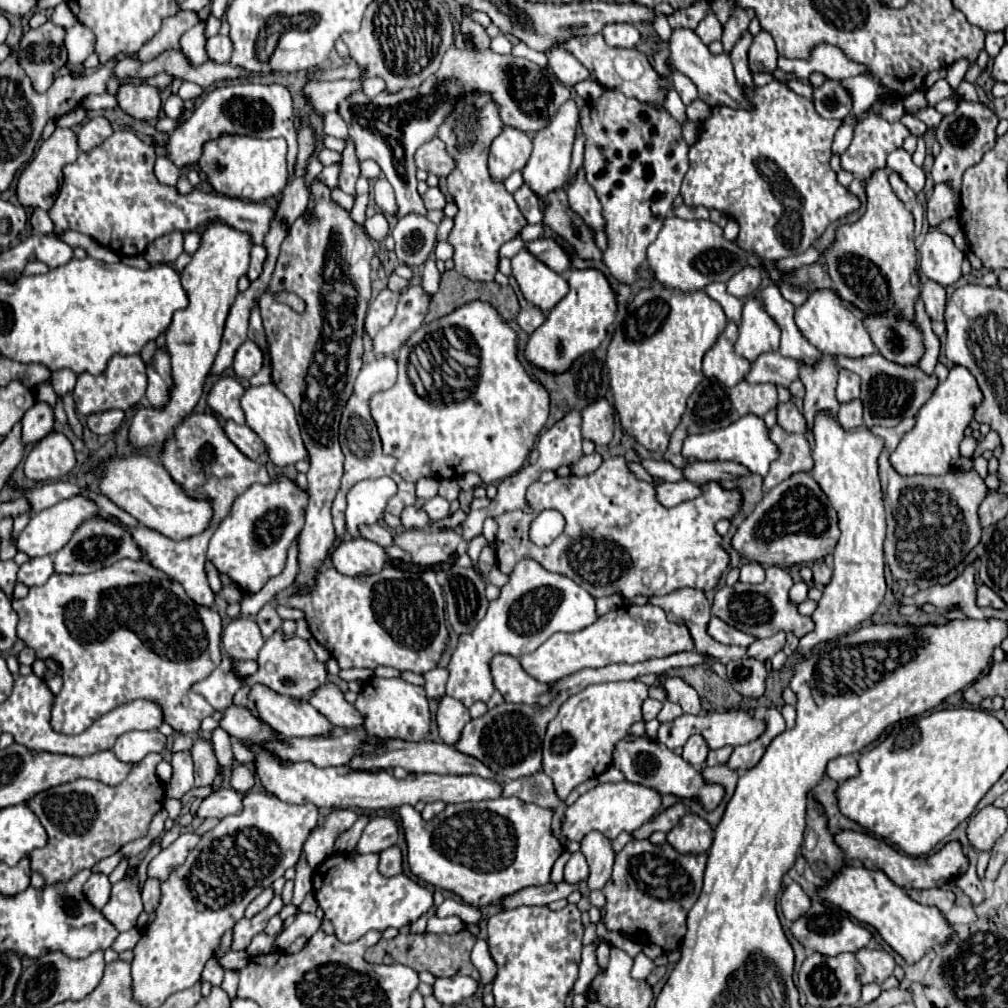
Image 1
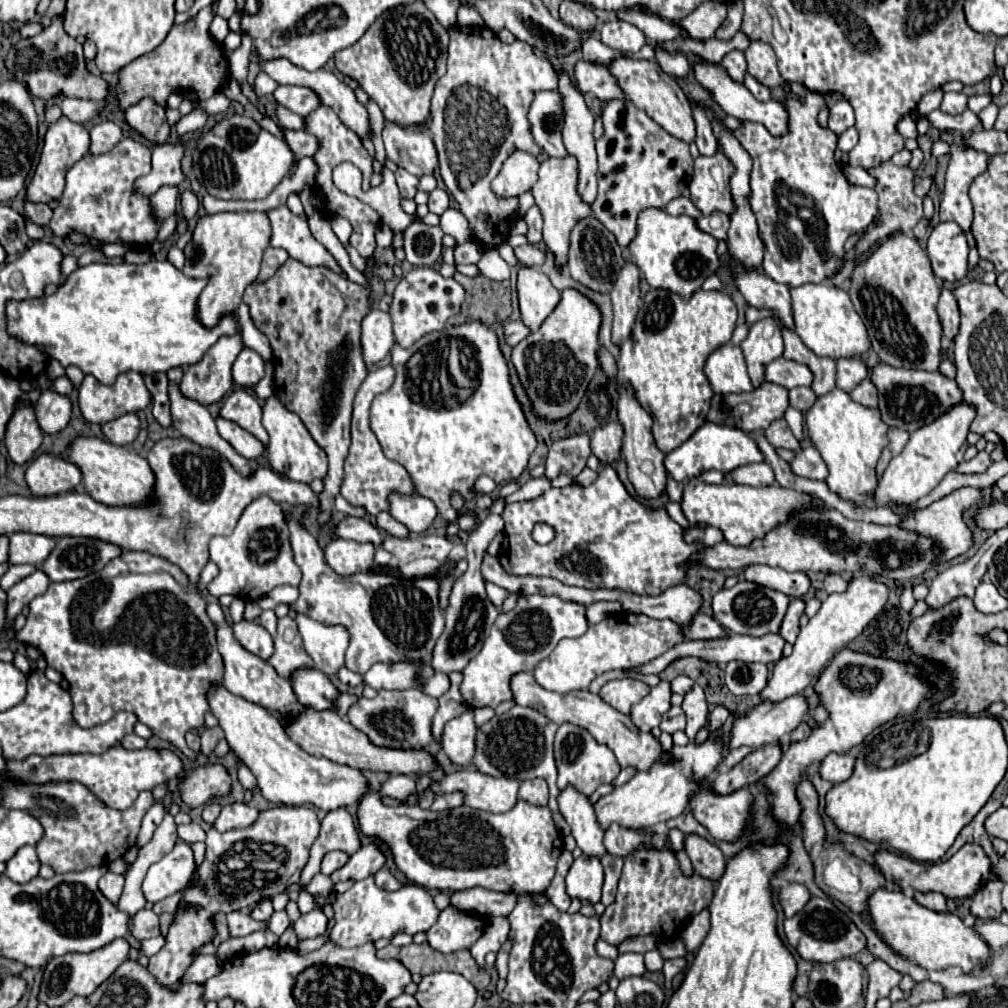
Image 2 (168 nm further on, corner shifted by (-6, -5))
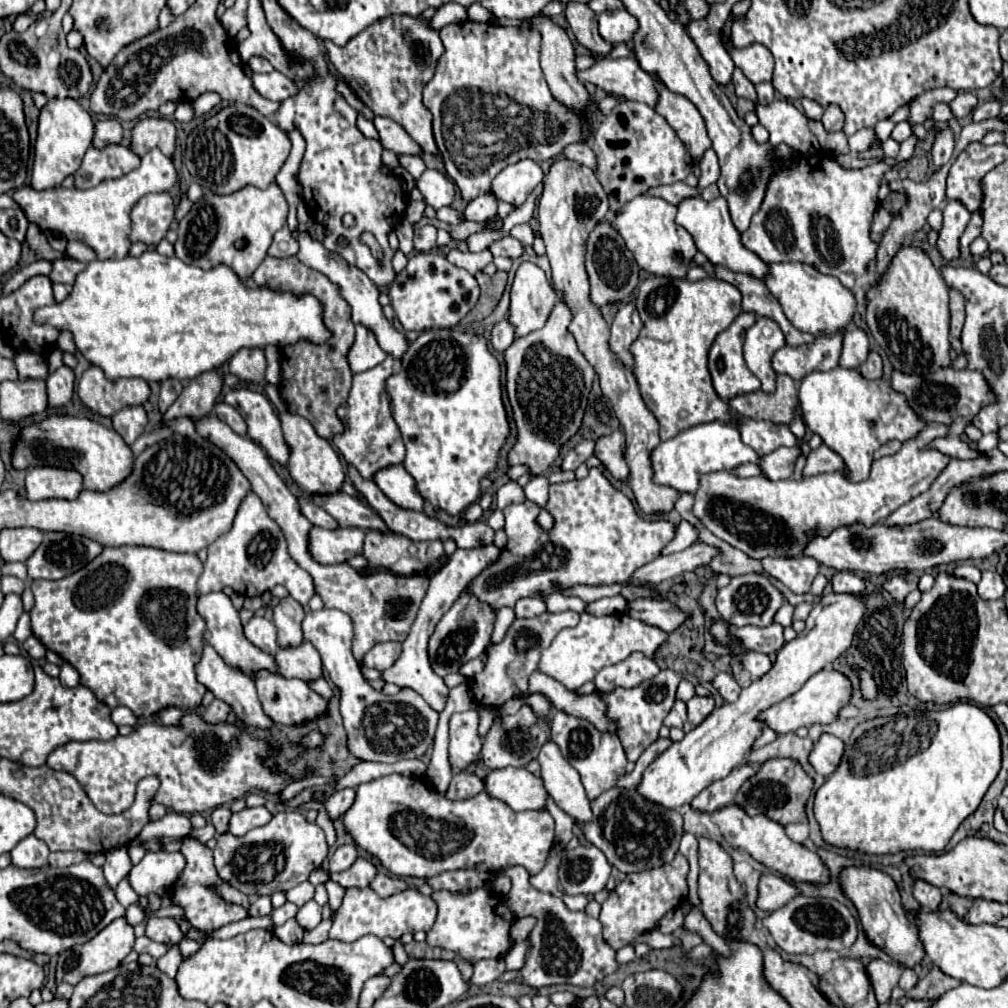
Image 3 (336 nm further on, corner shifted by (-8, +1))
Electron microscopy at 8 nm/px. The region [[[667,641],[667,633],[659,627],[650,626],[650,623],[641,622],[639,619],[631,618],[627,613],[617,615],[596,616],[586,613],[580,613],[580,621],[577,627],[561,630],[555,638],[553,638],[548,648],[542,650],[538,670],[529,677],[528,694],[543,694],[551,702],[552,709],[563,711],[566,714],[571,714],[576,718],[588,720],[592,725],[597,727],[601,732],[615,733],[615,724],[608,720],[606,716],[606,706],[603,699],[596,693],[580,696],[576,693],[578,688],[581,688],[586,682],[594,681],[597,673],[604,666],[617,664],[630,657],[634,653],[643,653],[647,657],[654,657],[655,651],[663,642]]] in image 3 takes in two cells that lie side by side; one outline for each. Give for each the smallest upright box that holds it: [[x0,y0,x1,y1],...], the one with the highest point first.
[[539,613,667,692],[528,669,615,733]]

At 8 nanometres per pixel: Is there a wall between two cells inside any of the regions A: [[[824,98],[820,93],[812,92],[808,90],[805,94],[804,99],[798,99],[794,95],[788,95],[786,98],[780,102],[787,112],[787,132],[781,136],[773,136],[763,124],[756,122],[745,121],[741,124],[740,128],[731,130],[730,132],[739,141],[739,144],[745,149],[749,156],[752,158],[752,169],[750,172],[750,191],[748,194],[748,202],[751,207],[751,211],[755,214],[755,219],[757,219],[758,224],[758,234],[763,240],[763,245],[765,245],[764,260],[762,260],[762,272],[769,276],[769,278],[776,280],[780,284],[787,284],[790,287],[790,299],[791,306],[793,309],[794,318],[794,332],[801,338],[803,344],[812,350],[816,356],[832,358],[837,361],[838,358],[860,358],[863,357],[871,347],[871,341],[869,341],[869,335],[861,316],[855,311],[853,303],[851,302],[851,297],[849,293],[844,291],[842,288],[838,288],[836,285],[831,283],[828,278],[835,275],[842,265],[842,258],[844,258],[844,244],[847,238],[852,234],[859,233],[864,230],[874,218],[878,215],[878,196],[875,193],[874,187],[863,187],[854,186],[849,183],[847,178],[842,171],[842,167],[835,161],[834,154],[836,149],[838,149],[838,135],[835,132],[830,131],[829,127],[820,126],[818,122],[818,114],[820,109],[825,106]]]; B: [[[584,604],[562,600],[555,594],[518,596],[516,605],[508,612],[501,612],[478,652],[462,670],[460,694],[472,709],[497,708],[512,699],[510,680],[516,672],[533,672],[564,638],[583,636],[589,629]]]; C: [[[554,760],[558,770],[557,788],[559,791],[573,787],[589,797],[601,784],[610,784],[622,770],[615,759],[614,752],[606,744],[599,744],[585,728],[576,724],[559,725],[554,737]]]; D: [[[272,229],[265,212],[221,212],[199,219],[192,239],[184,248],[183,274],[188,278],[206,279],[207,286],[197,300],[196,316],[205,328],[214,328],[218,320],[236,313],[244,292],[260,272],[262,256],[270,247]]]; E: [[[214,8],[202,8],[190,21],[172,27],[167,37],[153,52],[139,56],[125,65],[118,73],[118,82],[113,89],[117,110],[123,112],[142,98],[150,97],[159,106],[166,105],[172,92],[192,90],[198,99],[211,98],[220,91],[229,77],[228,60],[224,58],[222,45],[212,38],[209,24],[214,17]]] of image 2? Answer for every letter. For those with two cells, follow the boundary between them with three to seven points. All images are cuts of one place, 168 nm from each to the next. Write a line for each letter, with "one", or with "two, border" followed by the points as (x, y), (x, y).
A: two, border (827, 280), (817, 283), (802, 283), (798, 286), (790, 287)
B: one
C: one
D: one
E: one

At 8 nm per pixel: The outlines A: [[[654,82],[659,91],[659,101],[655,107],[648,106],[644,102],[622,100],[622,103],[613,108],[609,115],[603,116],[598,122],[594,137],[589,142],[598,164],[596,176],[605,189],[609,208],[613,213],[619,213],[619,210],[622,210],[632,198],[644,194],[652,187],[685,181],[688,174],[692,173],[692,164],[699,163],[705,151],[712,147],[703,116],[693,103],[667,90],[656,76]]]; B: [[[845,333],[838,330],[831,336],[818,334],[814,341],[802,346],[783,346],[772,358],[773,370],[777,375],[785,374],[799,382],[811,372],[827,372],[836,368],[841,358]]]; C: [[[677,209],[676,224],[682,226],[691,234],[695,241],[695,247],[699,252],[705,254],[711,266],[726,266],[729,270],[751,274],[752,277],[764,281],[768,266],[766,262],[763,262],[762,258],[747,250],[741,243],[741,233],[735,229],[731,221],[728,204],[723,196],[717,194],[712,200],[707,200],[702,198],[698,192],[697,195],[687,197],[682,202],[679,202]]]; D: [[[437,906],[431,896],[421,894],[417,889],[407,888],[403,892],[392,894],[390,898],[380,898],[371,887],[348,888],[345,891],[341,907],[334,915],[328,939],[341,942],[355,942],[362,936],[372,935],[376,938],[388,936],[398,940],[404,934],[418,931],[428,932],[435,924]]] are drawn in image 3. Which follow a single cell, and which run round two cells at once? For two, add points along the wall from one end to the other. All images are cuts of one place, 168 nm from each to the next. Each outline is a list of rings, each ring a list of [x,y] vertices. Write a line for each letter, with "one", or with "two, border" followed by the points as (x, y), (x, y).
A: two, border (654, 107), (675, 131), (693, 162)
B: one
C: one
D: one

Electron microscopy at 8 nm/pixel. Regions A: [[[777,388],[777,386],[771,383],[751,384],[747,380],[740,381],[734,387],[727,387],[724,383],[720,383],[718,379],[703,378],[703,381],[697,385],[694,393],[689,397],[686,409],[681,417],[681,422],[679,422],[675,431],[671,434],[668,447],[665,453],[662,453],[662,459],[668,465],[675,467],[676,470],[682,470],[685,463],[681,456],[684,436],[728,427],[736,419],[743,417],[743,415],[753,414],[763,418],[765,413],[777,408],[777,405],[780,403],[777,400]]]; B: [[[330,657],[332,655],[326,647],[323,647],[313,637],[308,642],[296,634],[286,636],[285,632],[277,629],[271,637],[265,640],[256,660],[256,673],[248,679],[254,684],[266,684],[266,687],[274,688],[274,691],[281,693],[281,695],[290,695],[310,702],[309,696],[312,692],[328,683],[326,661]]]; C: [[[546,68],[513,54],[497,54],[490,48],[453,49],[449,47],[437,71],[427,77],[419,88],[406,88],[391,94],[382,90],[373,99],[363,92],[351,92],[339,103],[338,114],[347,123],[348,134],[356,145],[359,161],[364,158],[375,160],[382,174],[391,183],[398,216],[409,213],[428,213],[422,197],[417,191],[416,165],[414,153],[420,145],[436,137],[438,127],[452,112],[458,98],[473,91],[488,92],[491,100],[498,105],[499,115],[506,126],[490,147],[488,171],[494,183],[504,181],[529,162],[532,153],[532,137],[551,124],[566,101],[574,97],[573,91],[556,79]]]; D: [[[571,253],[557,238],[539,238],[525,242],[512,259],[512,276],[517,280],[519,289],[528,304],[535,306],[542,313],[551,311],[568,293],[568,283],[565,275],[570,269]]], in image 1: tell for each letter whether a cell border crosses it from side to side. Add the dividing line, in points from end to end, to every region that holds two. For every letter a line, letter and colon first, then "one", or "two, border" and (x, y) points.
A: one
B: two, border (308, 642), (310, 651), (315, 659), (325, 664)
C: two, border (506, 126), (512, 126), (530, 136)
D: two, border (524, 249), (526, 248), (541, 262), (564, 275)

